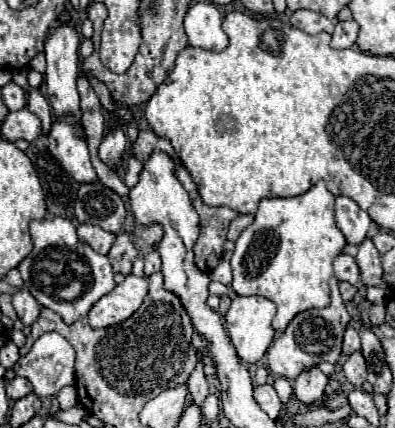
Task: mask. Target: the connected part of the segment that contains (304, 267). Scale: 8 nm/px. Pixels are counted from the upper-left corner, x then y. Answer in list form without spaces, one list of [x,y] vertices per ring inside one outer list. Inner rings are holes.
[[[319,180],[305,194],[293,198],[265,198],[259,204],[255,220],[235,242],[231,256],[233,282],[237,296],[265,296],[277,306],[273,320],[275,332],[285,332],[287,324],[309,308],[329,304],[329,278],[333,260],[345,248],[345,236],[333,220],[335,196]]]

